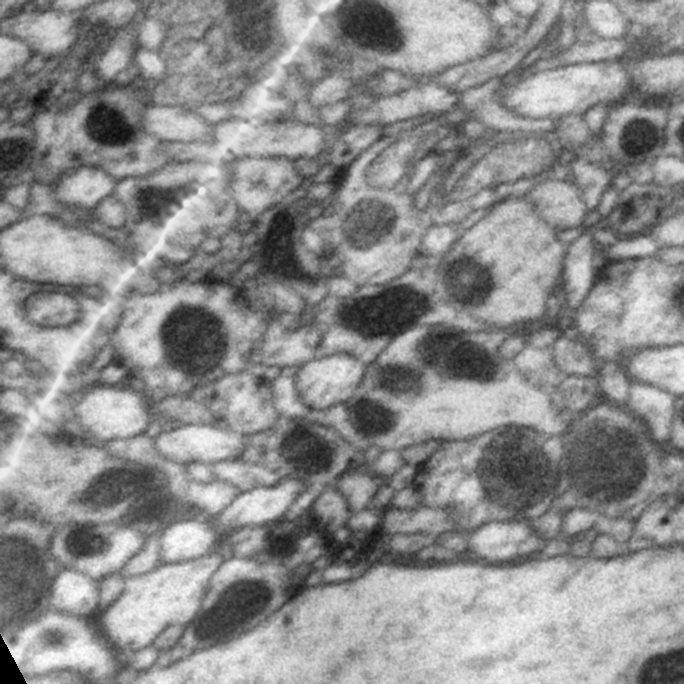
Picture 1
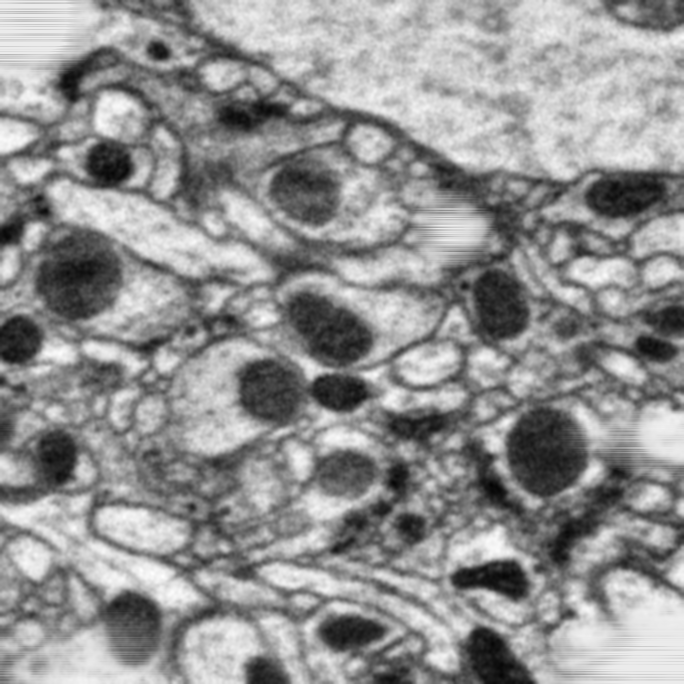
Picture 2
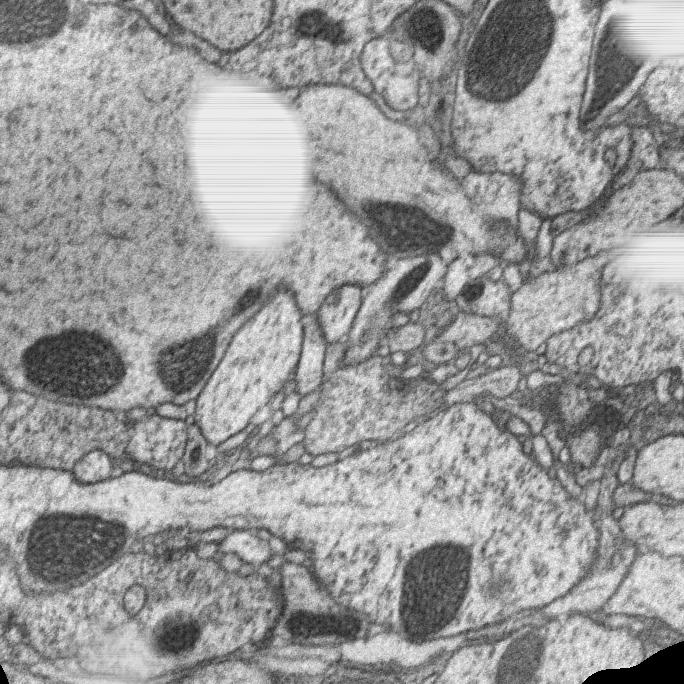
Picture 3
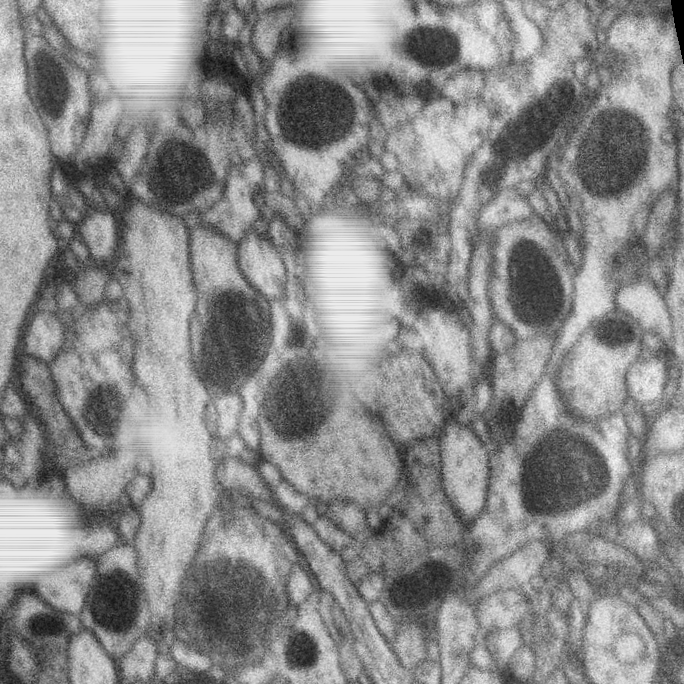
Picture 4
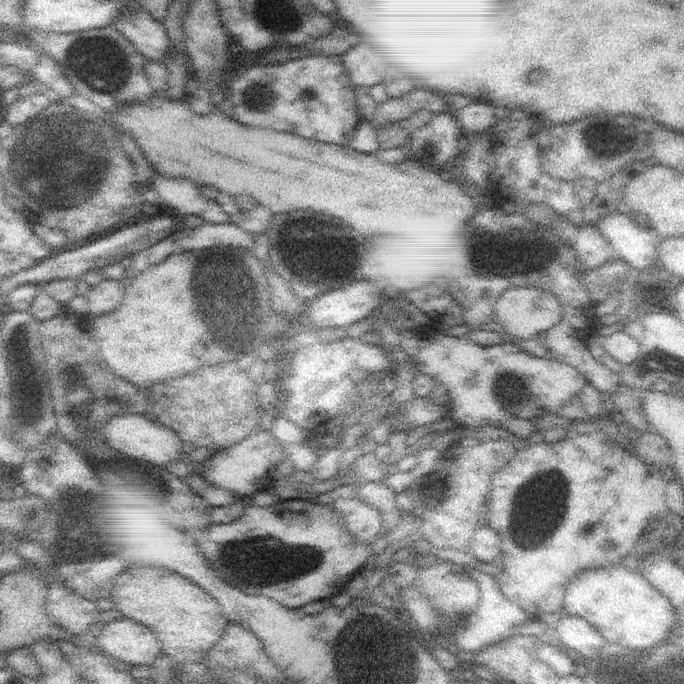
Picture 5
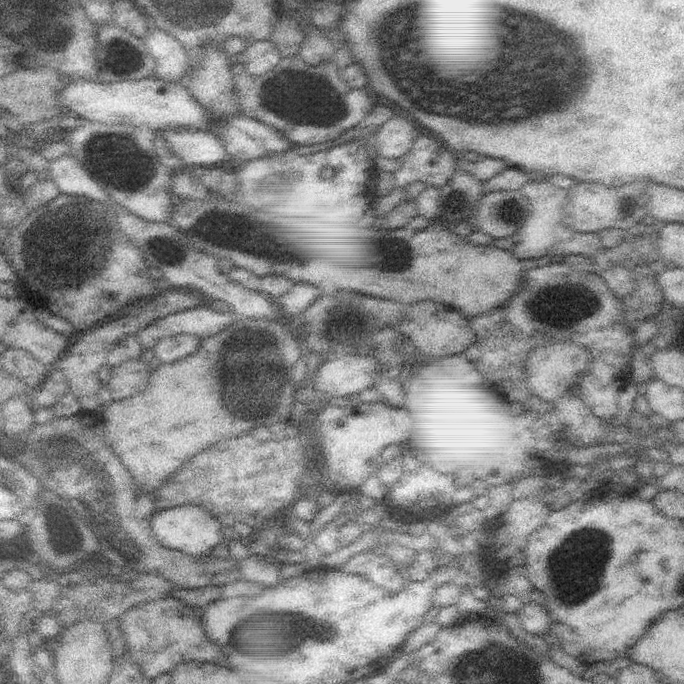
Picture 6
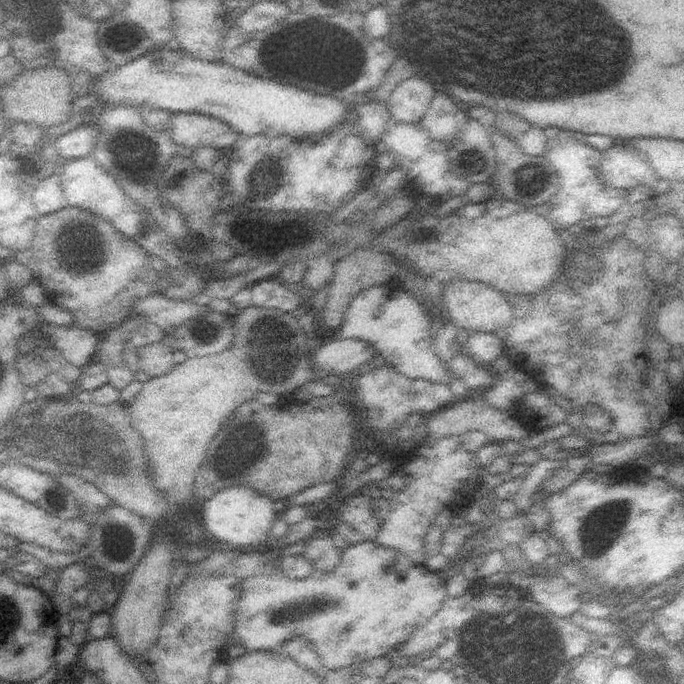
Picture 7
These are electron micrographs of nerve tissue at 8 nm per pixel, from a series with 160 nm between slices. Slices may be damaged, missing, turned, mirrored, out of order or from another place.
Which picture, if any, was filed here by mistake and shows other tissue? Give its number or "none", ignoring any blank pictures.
3

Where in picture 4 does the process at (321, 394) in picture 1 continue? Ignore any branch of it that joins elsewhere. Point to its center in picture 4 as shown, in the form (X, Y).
(260, 260)

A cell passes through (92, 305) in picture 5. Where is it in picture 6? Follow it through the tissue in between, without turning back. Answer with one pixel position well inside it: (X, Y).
(130, 378)

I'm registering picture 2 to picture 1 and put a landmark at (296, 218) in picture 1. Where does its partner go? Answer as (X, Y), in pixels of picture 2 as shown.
(404, 518)

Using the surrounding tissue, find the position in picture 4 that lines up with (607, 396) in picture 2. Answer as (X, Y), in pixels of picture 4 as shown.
(249, 63)

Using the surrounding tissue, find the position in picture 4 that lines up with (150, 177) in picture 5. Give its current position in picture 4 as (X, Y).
(215, 513)

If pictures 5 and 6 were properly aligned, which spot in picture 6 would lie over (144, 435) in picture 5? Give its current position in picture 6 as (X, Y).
(168, 521)

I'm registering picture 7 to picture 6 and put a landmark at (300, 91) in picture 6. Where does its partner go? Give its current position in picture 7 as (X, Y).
(302, 51)

